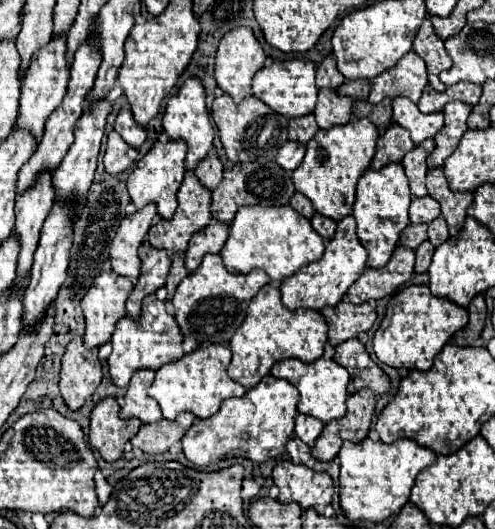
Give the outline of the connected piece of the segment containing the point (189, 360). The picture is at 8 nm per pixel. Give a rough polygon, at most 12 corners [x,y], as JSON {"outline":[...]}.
{"outline":[[211,344],[159,368],[163,416],[209,418],[247,388],[227,376],[231,350]]}

